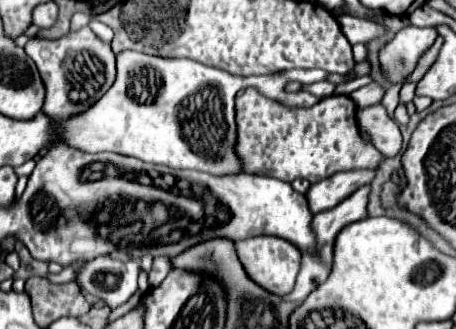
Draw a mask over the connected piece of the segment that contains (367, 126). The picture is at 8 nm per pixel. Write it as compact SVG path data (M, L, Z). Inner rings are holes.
M371 105L357 111L357 123L361 133L369 135L369 141L385 155L393 157L401 151L401 133L397 123L387 115L383 105Z

